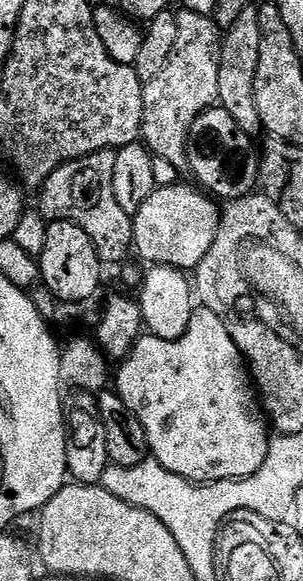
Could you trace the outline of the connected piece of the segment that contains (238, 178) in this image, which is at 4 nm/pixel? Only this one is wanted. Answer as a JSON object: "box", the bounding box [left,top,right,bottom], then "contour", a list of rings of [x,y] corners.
{"box":[186,106,260,202],"contour":[[[220,106],[209,108],[208,111],[200,114],[200,118],[192,122],[188,130],[186,168],[203,184],[198,183],[211,197],[222,202],[239,200],[251,195],[260,184],[258,178],[260,156],[255,151],[254,143],[251,136],[244,134],[244,130],[236,126],[228,110]]]}

